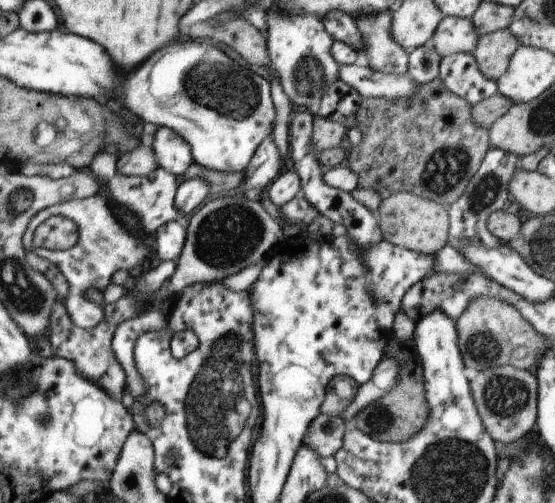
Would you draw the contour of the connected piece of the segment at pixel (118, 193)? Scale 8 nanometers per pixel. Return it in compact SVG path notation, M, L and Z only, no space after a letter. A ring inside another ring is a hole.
M99 150L94 156L89 168L91 172L98 176L99 180L103 180L105 191L112 198L114 203L117 202L120 206L128 208L133 215L137 216L142 227L141 233L144 236L152 232L157 232L164 224L171 221L180 221L186 223L188 218L176 207L176 194L180 185L180 180L173 173L159 168L149 176L147 180L132 179L128 176L123 176L117 170L119 156L110 152Z

